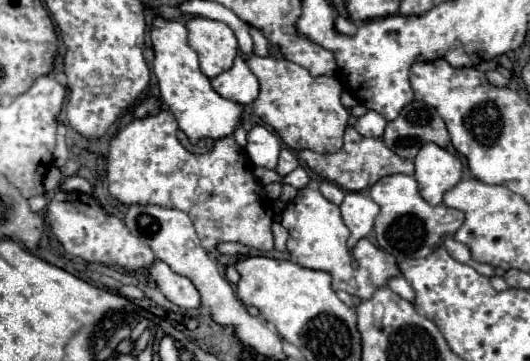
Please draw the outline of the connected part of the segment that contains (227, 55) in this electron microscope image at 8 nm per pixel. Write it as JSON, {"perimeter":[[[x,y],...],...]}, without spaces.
{"perimeter":[[[197,16],[185,26],[189,32],[189,46],[199,54],[199,66],[207,78],[215,78],[231,68],[239,48],[227,24]]]}

